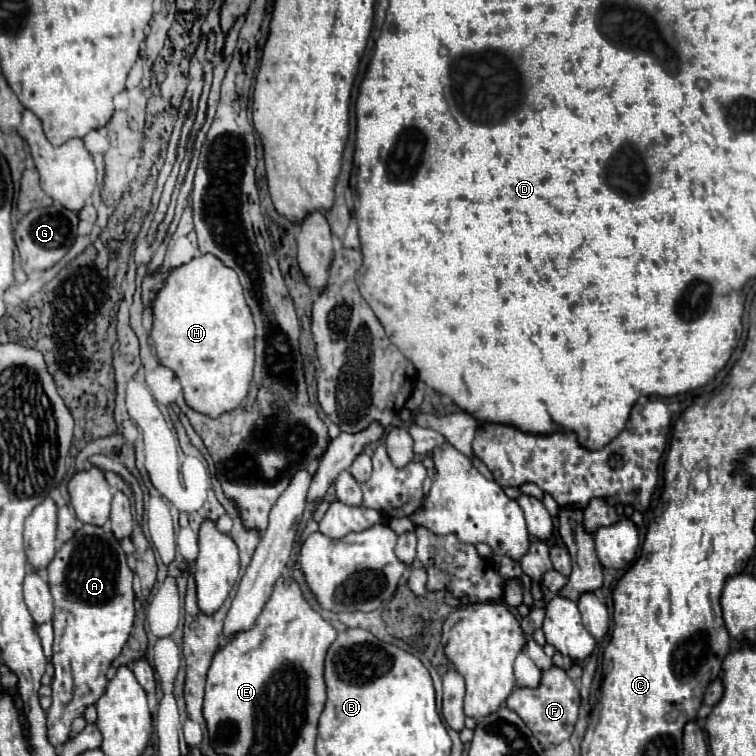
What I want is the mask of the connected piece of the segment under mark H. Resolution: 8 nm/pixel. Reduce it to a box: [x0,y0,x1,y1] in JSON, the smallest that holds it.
[151,253,255,417]

